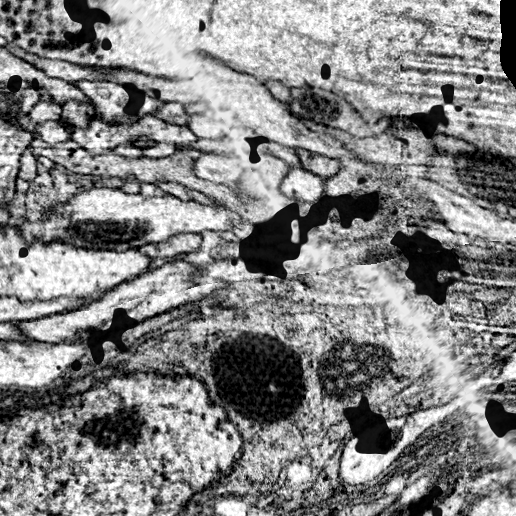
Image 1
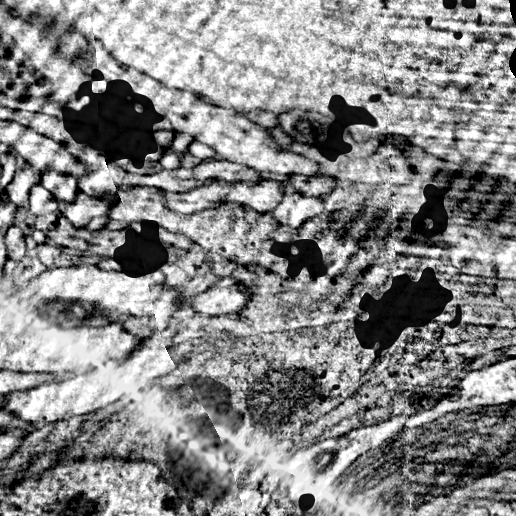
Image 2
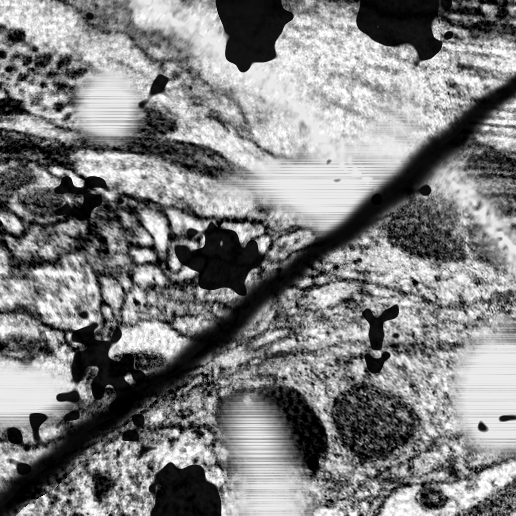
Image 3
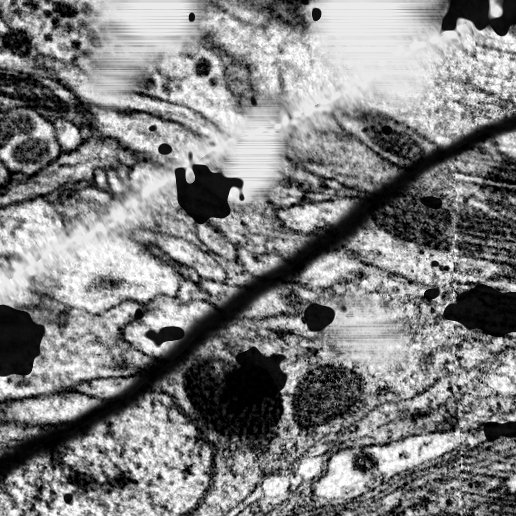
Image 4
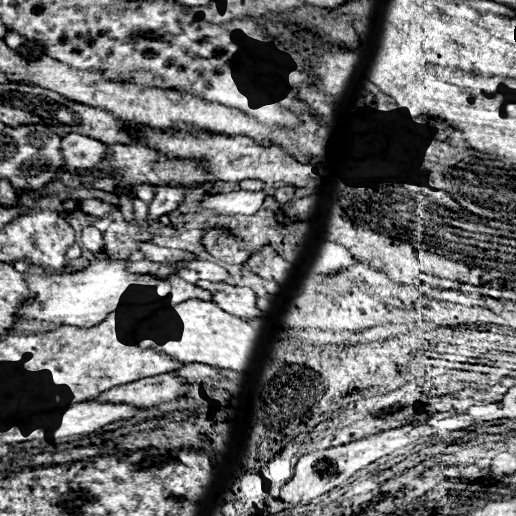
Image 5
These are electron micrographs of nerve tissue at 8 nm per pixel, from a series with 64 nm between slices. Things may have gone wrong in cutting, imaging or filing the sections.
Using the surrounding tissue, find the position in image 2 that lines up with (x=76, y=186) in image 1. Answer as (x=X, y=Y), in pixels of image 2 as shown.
(x=63, y=263)

